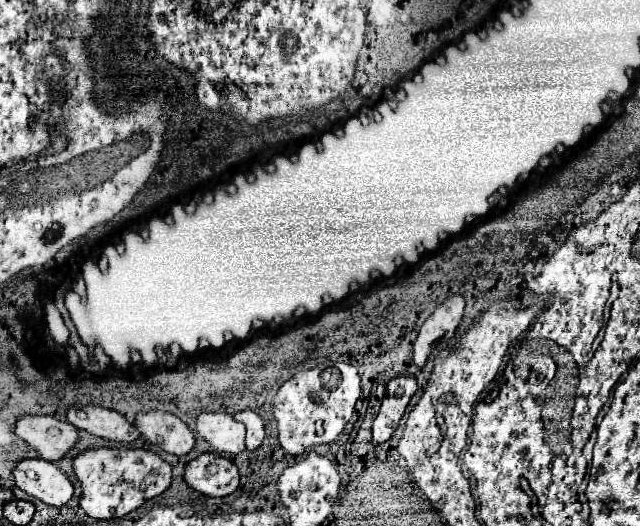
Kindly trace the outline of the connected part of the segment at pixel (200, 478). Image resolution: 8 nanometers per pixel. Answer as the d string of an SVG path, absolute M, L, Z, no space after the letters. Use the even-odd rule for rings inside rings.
M202 453L198 459L190 461L184 471L186 483L208 497L232 495L240 485L240 475L236 465L214 453Z

